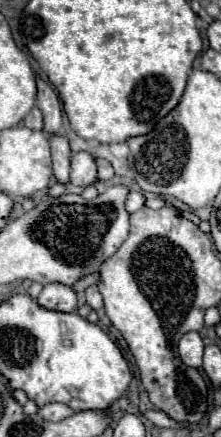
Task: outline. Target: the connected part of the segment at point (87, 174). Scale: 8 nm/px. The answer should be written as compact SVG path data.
M74 153L72 155L72 169L70 169L70 183L76 187L88 187L96 183L96 161L90 153Z

